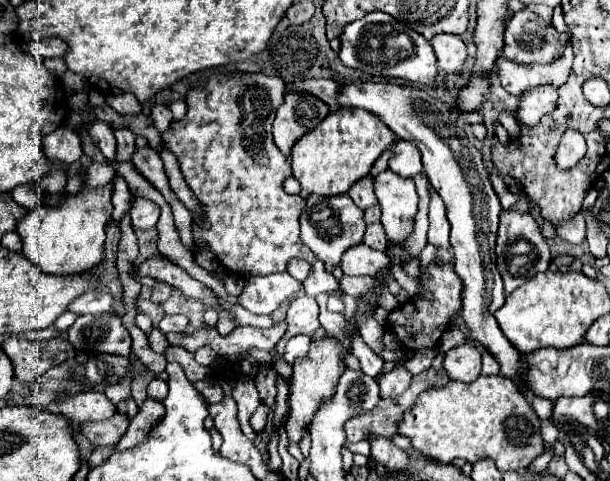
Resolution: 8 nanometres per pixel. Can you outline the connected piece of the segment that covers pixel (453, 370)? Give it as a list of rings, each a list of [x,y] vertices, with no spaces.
[[[475,342],[457,346],[445,354],[443,368],[457,382],[473,382],[481,372],[481,352]]]

